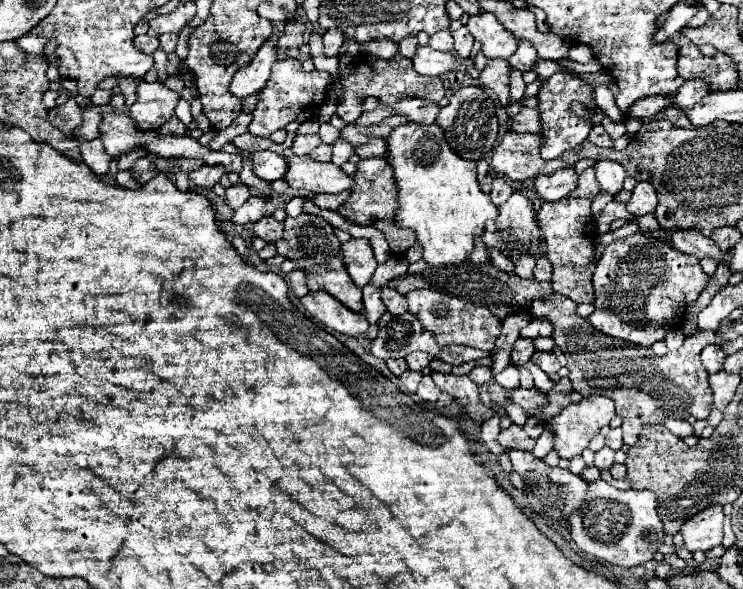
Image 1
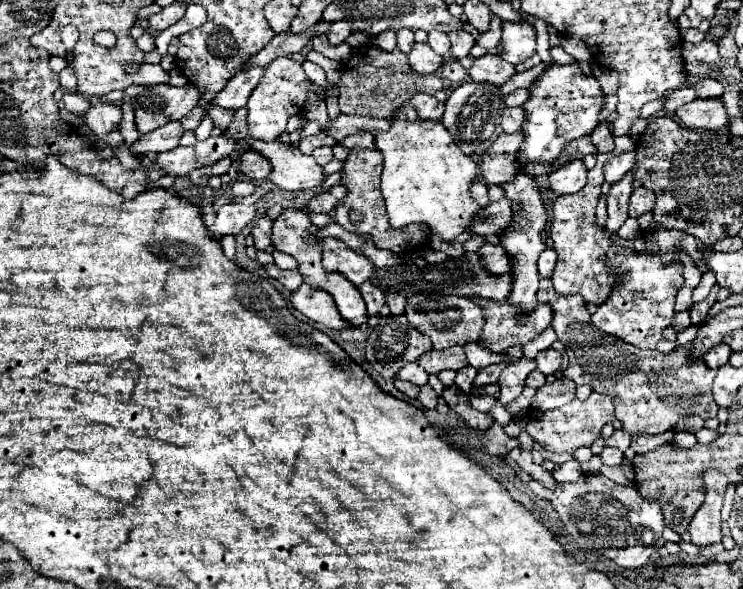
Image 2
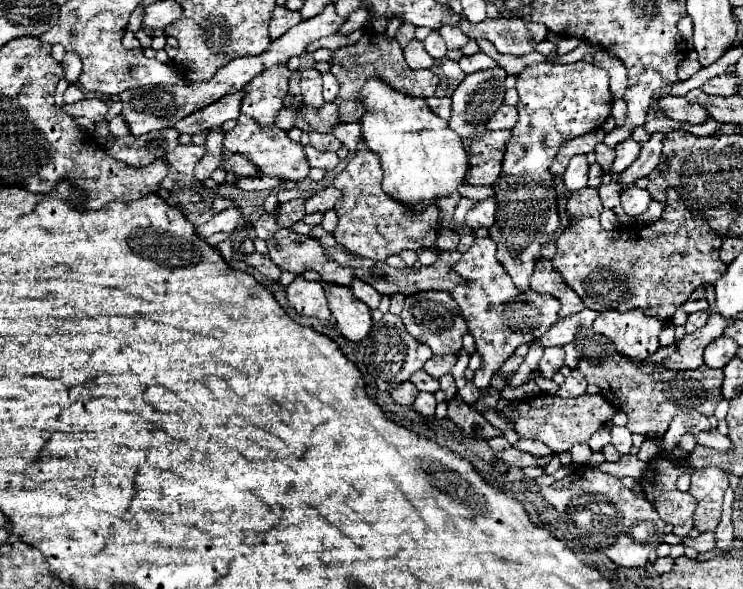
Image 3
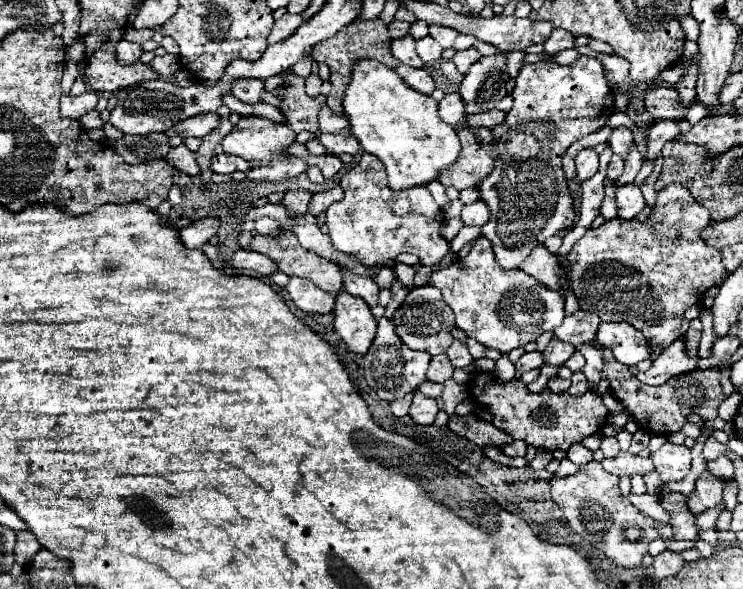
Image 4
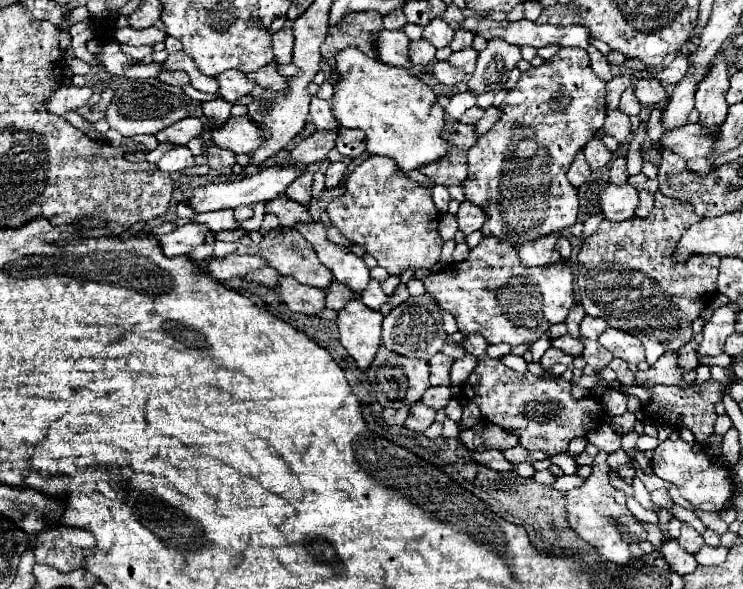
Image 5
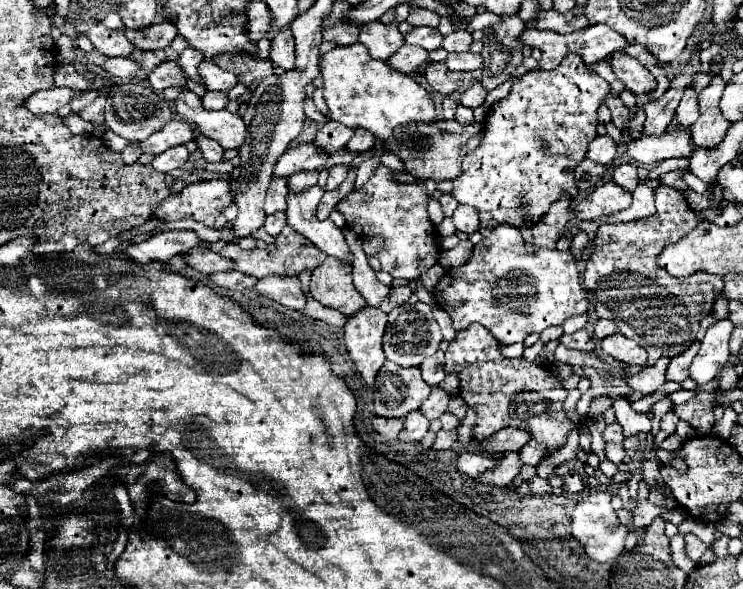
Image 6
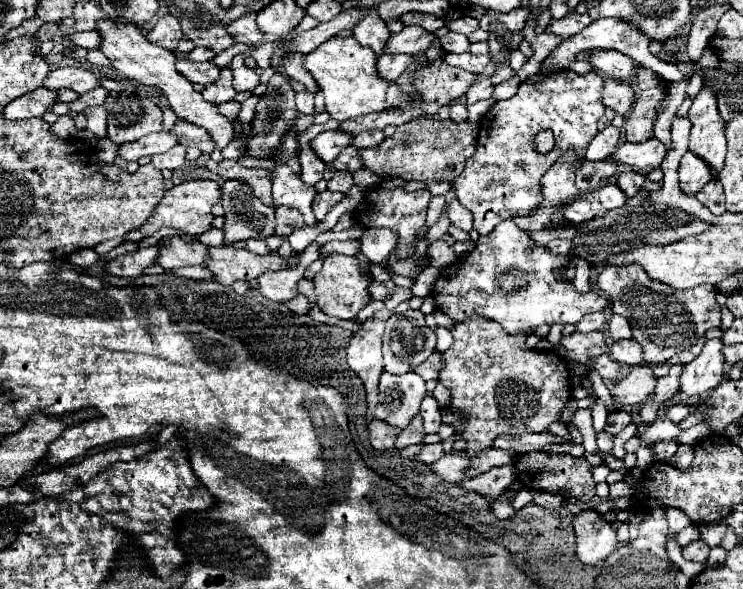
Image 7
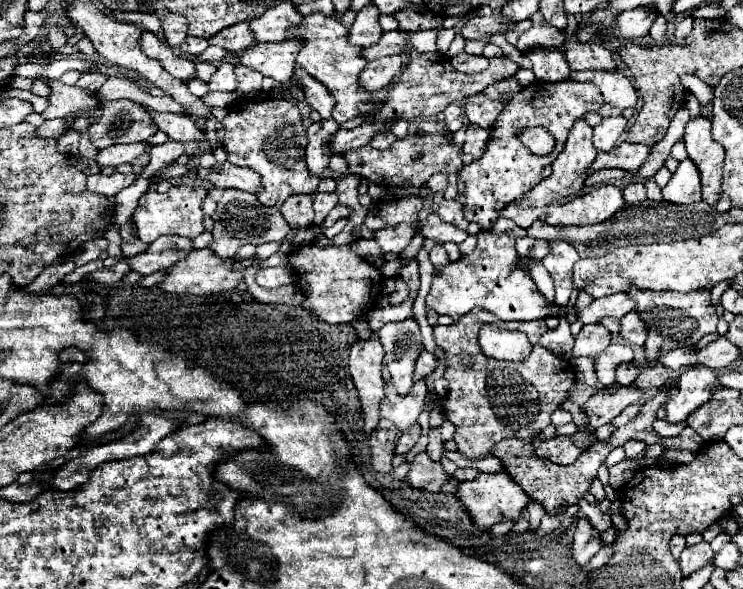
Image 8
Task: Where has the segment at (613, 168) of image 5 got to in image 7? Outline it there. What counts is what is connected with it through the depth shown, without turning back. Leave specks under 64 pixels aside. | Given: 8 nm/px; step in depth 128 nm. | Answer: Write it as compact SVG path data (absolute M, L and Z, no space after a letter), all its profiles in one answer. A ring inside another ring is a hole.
M622 172L622 174L618 174L618 186L628 198L636 196L636 192L642 188L644 180L646 178L640 172Z

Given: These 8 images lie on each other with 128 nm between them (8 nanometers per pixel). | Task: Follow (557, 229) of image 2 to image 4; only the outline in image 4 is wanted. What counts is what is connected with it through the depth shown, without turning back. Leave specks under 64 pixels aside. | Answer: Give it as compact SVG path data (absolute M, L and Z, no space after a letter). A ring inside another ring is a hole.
M680 184L666 186L658 192L656 200L658 206L652 210L650 218L644 224L638 220L608 220L598 228L586 230L586 234L562 260L562 264L568 268L570 288L574 290L580 308L598 314L600 320L630 322L650 340L652 350L656 346L670 346L678 336L682 336L680 324L684 312L698 300L702 300L704 290L718 286L726 276L726 270L720 262L720 250L708 246L700 238L700 230L710 224L708 210L704 210L704 206L700 206Z

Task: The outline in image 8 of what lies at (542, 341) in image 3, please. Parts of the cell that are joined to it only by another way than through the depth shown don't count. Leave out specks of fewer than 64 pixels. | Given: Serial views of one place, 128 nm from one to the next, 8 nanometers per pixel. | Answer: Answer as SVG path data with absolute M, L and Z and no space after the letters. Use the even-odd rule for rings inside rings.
M634 312L626 314L626 318L620 318L620 336L634 346L642 346L646 340L646 326Z

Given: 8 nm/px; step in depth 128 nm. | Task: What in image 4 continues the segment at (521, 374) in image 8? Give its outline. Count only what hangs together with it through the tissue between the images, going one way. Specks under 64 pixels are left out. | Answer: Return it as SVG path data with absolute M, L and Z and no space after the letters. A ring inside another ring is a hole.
M484 372L468 380L468 390L480 404L492 410L492 424L496 428L536 448L568 450L572 444L582 442L582 438L600 432L608 418L608 408L604 406L602 396L596 392L570 396L566 392L554 394L550 390L542 390L538 394L532 394L526 390L526 384L522 380L510 380L506 386L502 386L496 384L496 378L492 374Z

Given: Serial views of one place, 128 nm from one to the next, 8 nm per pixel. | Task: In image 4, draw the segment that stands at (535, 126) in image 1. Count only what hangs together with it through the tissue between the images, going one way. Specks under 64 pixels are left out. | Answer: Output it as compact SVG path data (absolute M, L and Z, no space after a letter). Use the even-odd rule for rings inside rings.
M488 110L484 114L472 114L468 116L468 124L470 126L484 126L484 128L494 128L498 126L500 122L504 122L506 118L506 112L502 110Z

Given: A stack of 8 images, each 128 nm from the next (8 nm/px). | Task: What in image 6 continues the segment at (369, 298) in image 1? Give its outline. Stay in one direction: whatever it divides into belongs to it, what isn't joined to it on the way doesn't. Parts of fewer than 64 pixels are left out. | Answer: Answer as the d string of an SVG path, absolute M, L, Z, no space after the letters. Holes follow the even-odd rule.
M313 186L310 190L304 190L300 194L288 194L288 224L306 236L318 250L328 254L330 258L336 258L344 264L352 264L354 256L344 240L344 234L340 228L334 226L332 220L318 220L316 218L316 206L324 194L324 188Z

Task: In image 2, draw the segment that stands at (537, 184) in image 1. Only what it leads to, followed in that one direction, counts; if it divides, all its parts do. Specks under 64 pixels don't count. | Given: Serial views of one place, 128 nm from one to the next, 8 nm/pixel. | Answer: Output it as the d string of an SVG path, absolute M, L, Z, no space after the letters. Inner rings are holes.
M572 160L560 166L556 172L548 174L548 182L550 190L556 194L574 194L586 184L586 168L582 160Z

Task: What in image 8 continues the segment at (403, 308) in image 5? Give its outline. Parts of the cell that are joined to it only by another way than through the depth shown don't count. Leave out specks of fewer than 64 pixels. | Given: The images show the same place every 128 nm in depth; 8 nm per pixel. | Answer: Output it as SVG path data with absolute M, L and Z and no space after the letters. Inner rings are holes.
M406 318L402 322L388 322L378 332L394 386L398 394L408 394L408 390L412 388L412 372L416 358L424 350L418 322L414 318Z

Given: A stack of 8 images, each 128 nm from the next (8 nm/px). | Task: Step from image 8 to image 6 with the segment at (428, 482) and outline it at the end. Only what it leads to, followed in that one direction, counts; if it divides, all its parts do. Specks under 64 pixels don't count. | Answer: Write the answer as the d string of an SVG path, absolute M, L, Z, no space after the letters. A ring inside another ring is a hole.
M464 452L458 458L458 470L466 476L480 476L486 470L492 470L500 464L500 460L488 456L488 454L478 454L478 452Z

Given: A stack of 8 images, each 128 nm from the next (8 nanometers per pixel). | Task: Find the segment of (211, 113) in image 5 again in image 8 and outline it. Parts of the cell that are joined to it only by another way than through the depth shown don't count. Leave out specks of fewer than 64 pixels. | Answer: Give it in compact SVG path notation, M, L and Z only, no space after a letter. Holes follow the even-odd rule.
M228 62L218 64L216 74L210 78L208 86L210 90L222 90L222 92L234 92L236 90L236 80L234 80L234 66Z

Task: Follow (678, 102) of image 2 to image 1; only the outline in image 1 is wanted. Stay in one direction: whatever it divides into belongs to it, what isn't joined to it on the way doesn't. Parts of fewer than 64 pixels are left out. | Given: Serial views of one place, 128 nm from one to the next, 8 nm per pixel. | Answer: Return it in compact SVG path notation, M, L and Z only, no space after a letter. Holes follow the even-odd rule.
M648 96L648 98L640 100L640 102L634 102L632 110L628 110L626 118L650 120L650 118L654 118L666 106L668 106L668 100L664 96Z

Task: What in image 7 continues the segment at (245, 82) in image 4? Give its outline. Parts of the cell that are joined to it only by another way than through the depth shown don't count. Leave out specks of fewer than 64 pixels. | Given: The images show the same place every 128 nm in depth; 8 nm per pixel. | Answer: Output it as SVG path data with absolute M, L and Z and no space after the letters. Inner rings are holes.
M180 58L176 62L176 70L186 76L190 82L198 82L208 86L210 82L216 82L216 78L220 78L220 68L208 60L208 62L190 62L186 58Z

